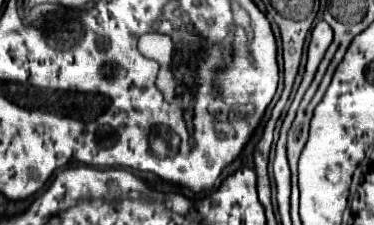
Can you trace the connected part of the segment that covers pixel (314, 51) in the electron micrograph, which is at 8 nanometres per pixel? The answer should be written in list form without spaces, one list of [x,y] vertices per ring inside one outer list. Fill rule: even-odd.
[[[319,20],[317,26],[315,26],[313,32],[311,32],[311,42],[309,42],[309,52],[307,52],[307,66],[305,66],[303,82],[301,82],[301,86],[299,86],[299,90],[297,90],[297,96],[295,96],[295,100],[292,101],[287,111],[287,116],[285,116],[285,118],[287,118],[287,128],[291,126],[291,122],[293,122],[296,116],[299,102],[301,102],[305,90],[309,88],[309,84],[311,84],[313,76],[315,76],[315,70],[317,70],[317,66],[319,66],[319,62],[321,62],[325,50],[329,48],[331,40],[333,40],[333,30],[331,30],[331,26],[327,26],[325,20]]]

